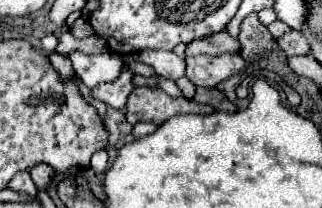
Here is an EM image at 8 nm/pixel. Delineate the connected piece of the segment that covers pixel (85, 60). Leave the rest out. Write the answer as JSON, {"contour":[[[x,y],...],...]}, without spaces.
{"contour":[[[106,51],[102,55],[84,55],[84,53],[72,53],[70,61],[74,65],[74,71],[78,79],[88,87],[96,87],[98,83],[112,83],[120,77],[120,71],[124,69],[124,61],[114,51]]]}

